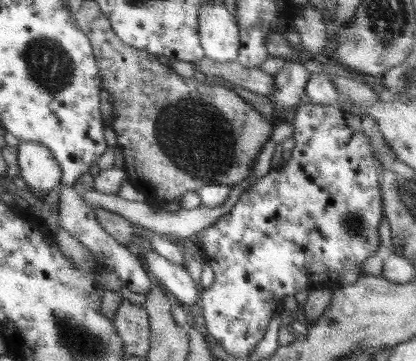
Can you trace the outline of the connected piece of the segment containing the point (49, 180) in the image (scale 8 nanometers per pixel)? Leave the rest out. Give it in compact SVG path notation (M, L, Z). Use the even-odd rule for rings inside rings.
M22 139L19 142L20 175L28 183L34 197L43 200L44 194L61 184L61 164L44 143Z

